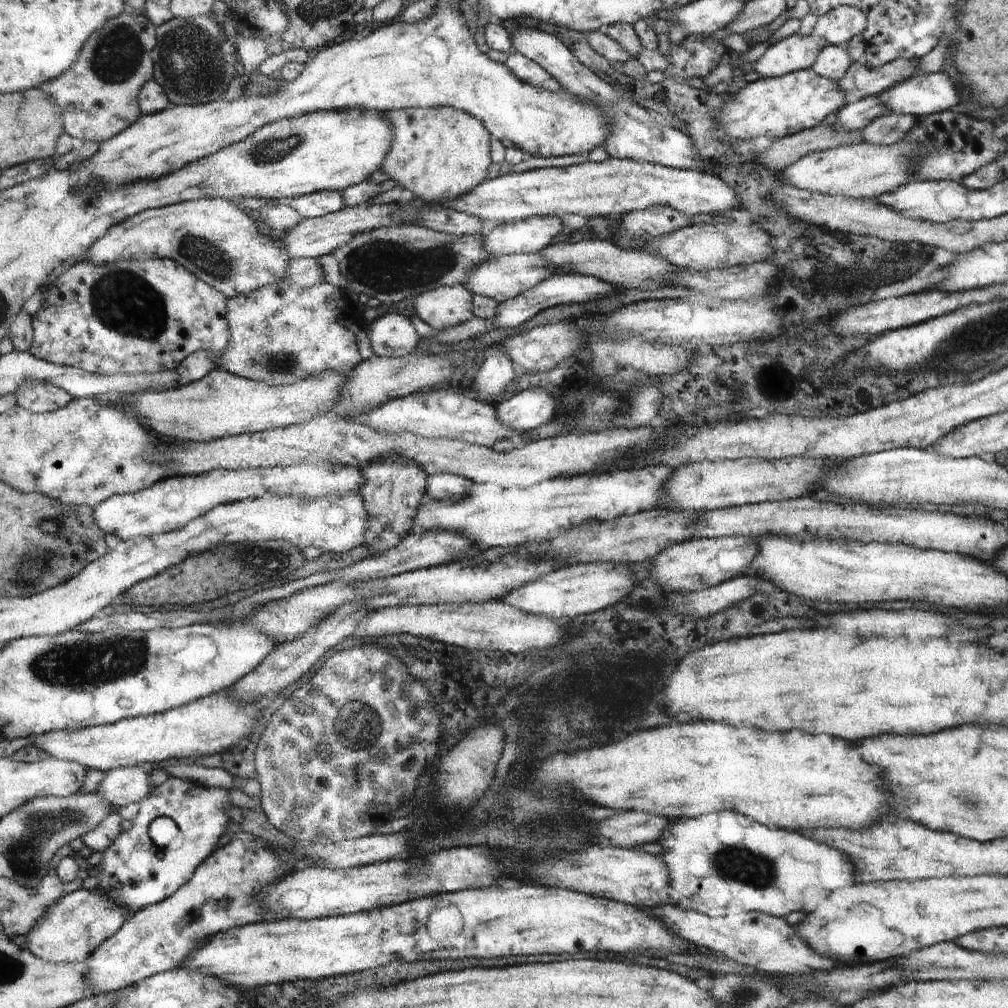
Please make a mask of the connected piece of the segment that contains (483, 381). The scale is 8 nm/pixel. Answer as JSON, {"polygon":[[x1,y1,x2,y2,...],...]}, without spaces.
{"polygon":[[492,347,486,350,484,356,484,363,473,379,474,388,479,394,479,398,476,400,482,400,484,403,496,405,497,396,500,396,507,389,507,386,517,378,517,374,513,362,502,349]]}

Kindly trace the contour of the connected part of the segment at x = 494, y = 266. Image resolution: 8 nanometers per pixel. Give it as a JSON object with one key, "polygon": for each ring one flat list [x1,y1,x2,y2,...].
{"polygon":[[538,253,492,256,487,262,480,263,472,270,466,288,473,295,492,297,497,303,501,303,522,294,522,291,532,288,538,281,550,275,552,275,551,269]]}

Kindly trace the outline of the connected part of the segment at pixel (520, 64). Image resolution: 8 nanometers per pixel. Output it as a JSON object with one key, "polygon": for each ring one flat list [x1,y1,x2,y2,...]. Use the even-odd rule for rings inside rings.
{"polygon":[[512,53,504,64,522,80,528,81,538,88,556,92,561,88,561,84,549,72,546,72,537,62,522,56,520,53]]}

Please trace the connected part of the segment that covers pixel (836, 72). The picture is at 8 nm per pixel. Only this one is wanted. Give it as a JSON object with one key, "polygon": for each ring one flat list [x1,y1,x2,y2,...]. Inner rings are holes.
{"polygon":[[826,44,810,69,816,72,818,76,823,76,825,79,837,83,845,75,851,64,848,52,839,46]]}

